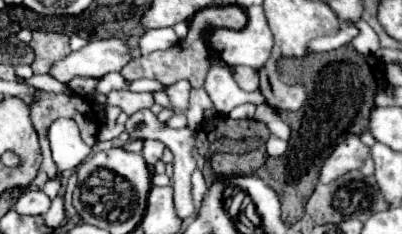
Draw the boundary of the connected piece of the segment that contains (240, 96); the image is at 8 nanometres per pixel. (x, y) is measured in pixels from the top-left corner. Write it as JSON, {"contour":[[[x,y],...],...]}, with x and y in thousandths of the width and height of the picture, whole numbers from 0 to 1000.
{"contour":[[[537,239],[527,248],[522,299],[512,316],[507,385],[517,393],[517,410],[527,419],[537,470],[547,487],[567,487],[582,453],[597,453],[607,436],[627,436],[627,444],[657,444],[662,436],[647,393],[597,385],[597,368],[587,359],[587,342],[572,316],[572,291],[547,274]]]}

